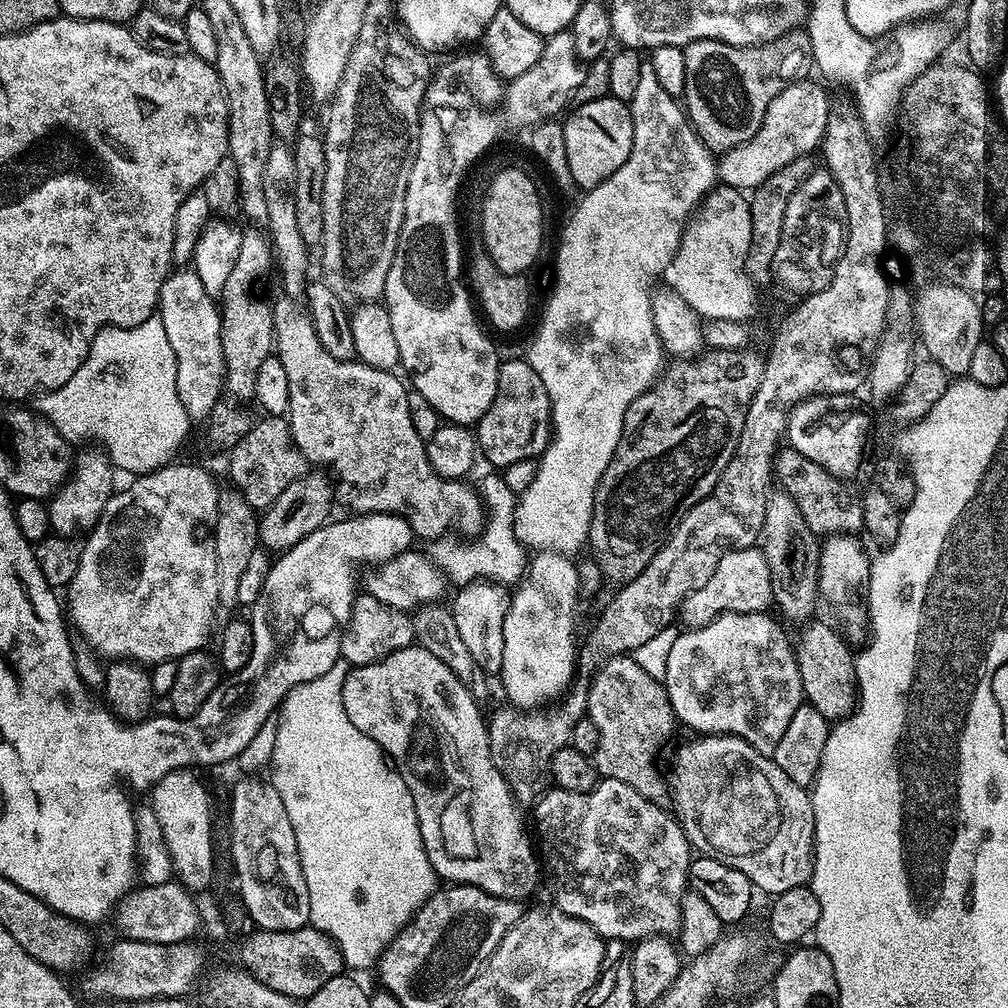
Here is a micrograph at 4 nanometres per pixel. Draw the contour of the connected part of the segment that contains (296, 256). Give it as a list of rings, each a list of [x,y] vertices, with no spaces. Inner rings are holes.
[[[284,142],[273,143],[266,158],[265,173],[262,174],[262,194],[266,194],[266,226],[270,231],[270,244],[274,249],[274,264],[280,268],[284,288],[289,297],[296,298],[305,291],[308,276],[308,252],[310,245],[298,234],[297,214],[294,211],[294,158],[291,147]]]

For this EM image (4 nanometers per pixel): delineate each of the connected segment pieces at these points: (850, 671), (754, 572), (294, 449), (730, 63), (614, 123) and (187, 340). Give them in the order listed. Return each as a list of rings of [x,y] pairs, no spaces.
[[[808,622],[803,625],[804,637],[795,641],[796,665],[802,678],[804,700],[818,710],[829,722],[843,720],[858,703],[856,670],[853,657],[840,648],[840,636],[828,624]]]
[[[756,546],[736,548],[732,552],[727,552],[722,562],[718,562],[718,570],[710,574],[710,582],[706,582],[706,586],[698,586],[698,590],[694,590],[686,597],[678,609],[678,620],[680,624],[684,623],[685,629],[700,628],[704,624],[709,624],[714,618],[723,616],[726,612],[764,612],[767,604],[772,603],[772,575],[763,551]]]
[[[265,415],[264,420],[257,419],[252,428],[237,444],[232,445],[228,460],[228,472],[232,475],[231,487],[239,492],[251,508],[263,510],[269,508],[290,486],[290,482],[300,479],[306,471],[304,455],[292,437],[292,428],[284,416]]]
[[[804,30],[788,32],[776,40],[751,44],[745,48],[730,46],[721,40],[695,40],[684,45],[683,50],[686,58],[686,86],[682,104],[693,128],[700,135],[700,141],[716,154],[729,152],[731,148],[737,148],[742,142],[754,138],[754,134],[758,134],[758,126],[762,126],[762,118],[766,118],[770,102],[774,102],[774,98],[778,98],[786,86],[805,79],[814,68],[810,38]]]
[[[607,95],[594,98],[594,102],[576,104],[567,116],[568,120],[563,121],[567,161],[577,189],[587,190],[610,178],[610,174],[630,158],[634,142],[632,110],[625,101]]]
[[[188,266],[181,268],[184,268],[181,272],[173,271],[164,280],[158,315],[162,326],[166,326],[170,350],[174,350],[178,370],[178,398],[182,406],[186,406],[189,421],[203,422],[225,391],[220,309],[213,296],[206,292],[206,286],[196,271]]]

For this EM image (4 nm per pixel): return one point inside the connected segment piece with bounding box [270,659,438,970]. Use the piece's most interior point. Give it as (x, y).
(367, 872)

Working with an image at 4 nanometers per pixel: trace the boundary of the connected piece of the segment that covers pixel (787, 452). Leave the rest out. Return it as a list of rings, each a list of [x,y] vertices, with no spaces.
[[[784,446],[774,456],[774,480],[790,498],[794,498],[794,506],[802,510],[802,518],[806,518],[806,526],[816,533],[817,537],[846,536],[856,534],[863,529],[864,511],[857,493],[847,488],[845,481],[835,476],[818,462],[810,462],[806,454],[798,454],[798,450]]]

